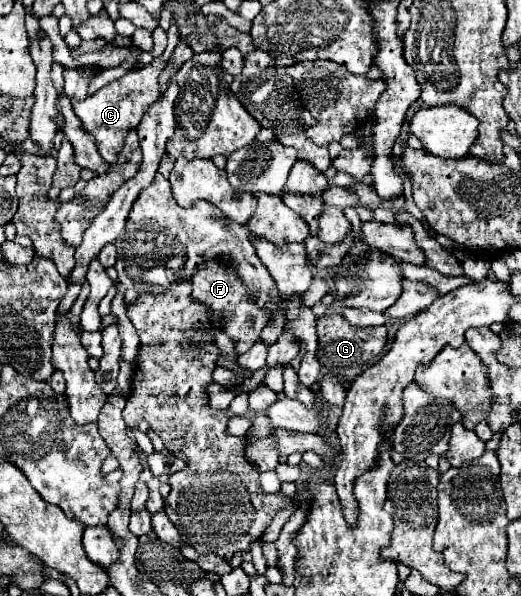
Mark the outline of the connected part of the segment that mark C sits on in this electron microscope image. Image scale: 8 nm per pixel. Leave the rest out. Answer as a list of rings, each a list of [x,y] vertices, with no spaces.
[[[165,53],[157,59],[153,59],[149,65],[129,69],[121,79],[101,87],[91,97],[87,97],[83,101],[71,101],[75,115],[83,123],[83,129],[95,137],[97,149],[99,149],[101,157],[107,163],[117,161],[117,153],[121,151],[121,145],[123,145],[123,139],[125,139],[127,131],[135,129],[139,125],[139,121],[141,121],[143,113],[147,111],[147,107],[153,101],[157,101],[157,97],[161,95],[159,75],[161,75],[163,69],[165,69]]]

